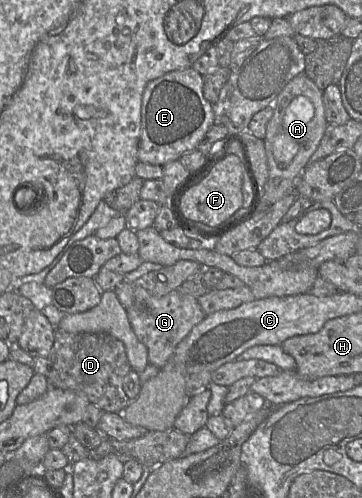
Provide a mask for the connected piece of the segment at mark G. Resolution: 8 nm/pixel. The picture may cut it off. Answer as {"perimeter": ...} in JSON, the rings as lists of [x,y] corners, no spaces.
{"perimeter":[[[141,282],[136,284],[134,302],[127,309],[127,317],[134,333],[139,341],[147,347],[149,364],[159,369],[165,367],[172,360],[177,345],[205,316],[198,299],[192,295],[173,290],[164,296],[155,296]]]}

